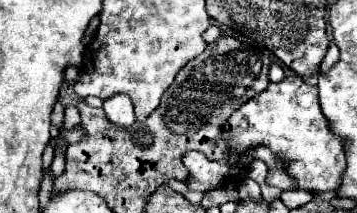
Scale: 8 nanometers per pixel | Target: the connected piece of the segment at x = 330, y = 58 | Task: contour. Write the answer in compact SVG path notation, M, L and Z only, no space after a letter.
M331 41L331 43L329 43L329 51L325 53L325 59L323 59L323 63L321 63L321 73L323 73L323 71L329 71L331 65L337 63L337 59L339 59L339 49L337 49L335 43Z

